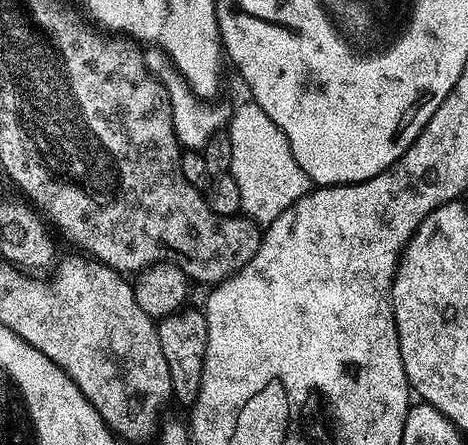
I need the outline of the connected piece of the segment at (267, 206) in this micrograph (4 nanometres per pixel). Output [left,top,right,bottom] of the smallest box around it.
[226,100,313,224]

